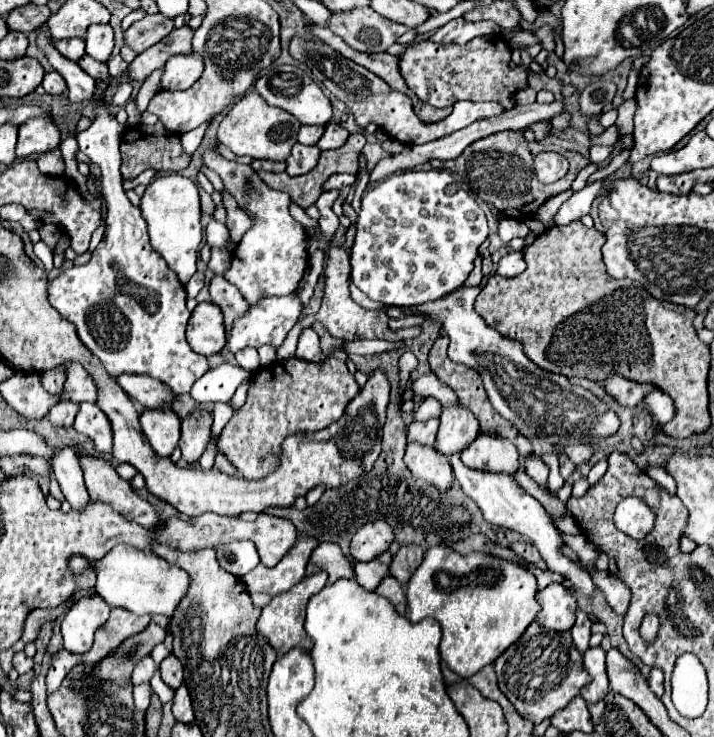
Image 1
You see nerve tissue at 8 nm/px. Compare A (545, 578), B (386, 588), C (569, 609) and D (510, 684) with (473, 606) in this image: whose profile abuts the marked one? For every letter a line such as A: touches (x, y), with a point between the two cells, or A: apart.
A: touches (536, 579)
B: touches (406, 600)
C: touches (539, 604)
D: touches (514, 642)

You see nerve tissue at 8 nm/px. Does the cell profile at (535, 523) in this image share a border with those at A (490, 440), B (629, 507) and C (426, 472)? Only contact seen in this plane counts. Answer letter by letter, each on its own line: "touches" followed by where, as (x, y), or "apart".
A: touches (482, 470)
B: apart
C: touches (451, 468)

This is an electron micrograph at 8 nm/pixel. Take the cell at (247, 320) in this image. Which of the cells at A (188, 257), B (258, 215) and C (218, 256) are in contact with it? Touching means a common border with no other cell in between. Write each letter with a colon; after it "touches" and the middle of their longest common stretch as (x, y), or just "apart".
A: apart
B: touches (272, 295)
C: apart

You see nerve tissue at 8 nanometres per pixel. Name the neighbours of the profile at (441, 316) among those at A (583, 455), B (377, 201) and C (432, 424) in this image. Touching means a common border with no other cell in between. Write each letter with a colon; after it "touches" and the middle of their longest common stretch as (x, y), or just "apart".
A: touches (584, 441)
B: touches (427, 301)
C: apart

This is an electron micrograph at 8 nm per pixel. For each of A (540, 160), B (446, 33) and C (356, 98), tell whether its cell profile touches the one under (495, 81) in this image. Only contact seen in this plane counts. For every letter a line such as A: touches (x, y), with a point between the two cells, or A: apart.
A: apart
B: touches (461, 43)
C: touches (481, 101)

